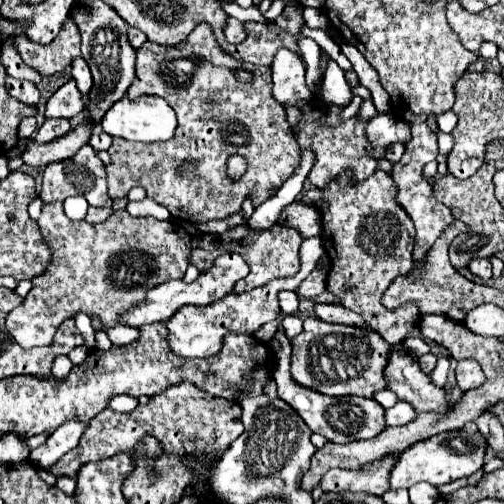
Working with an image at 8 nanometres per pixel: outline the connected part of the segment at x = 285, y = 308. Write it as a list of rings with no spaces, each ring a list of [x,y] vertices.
[[[281,291],[279,303],[281,303],[283,313],[297,313],[297,299],[295,299],[293,291]]]

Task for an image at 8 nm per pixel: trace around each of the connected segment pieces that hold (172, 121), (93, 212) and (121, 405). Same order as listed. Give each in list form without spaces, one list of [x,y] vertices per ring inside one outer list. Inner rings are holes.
[[[141,95],[137,99],[123,97],[111,105],[111,109],[103,115],[101,127],[111,137],[123,137],[129,141],[143,141],[143,143],[155,143],[155,141],[169,141],[177,129],[177,115],[169,107],[169,103],[157,95]]]
[[[89,207],[87,210],[87,217],[85,217],[85,221],[87,223],[91,223],[91,225],[97,225],[97,223],[101,223],[101,221],[105,221],[107,217],[109,217],[109,213],[113,211],[112,208],[95,208]]]
[[[117,395],[117,397],[113,397],[113,399],[107,403],[107,407],[113,409],[113,411],[123,411],[123,413],[127,413],[129,409],[135,409],[135,407],[137,407],[137,399],[127,397],[127,395]]]

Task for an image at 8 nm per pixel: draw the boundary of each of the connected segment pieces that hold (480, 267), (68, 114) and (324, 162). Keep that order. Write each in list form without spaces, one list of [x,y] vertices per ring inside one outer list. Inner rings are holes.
[[[475,259],[469,263],[469,271],[481,279],[491,279],[491,261],[489,259]]]
[[[69,79],[63,87],[59,87],[51,99],[47,101],[47,109],[45,109],[45,117],[65,117],[71,119],[75,117],[79,111],[83,111],[83,101],[81,101],[81,93],[75,85],[73,79]]]
[[[311,97],[307,101],[299,101],[295,105],[283,105],[285,113],[287,113],[287,121],[291,123],[295,141],[299,143],[299,147],[313,151],[315,155],[315,163],[309,171],[309,181],[315,187],[325,187],[333,177],[337,177],[343,169],[353,169],[357,179],[367,179],[371,177],[383,159],[375,159],[373,155],[369,155],[369,151],[373,151],[373,145],[367,145],[367,119],[361,117],[351,117],[347,121],[341,121],[341,113],[343,107],[333,105],[333,103],[325,103],[323,99],[317,103],[317,97]]]

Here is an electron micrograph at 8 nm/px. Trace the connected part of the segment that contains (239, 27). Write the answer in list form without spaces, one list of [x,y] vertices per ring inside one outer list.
[[[229,19],[227,25],[225,25],[225,37],[227,37],[227,41],[231,41],[231,43],[243,41],[243,37],[245,37],[243,23],[237,21],[237,19]]]

